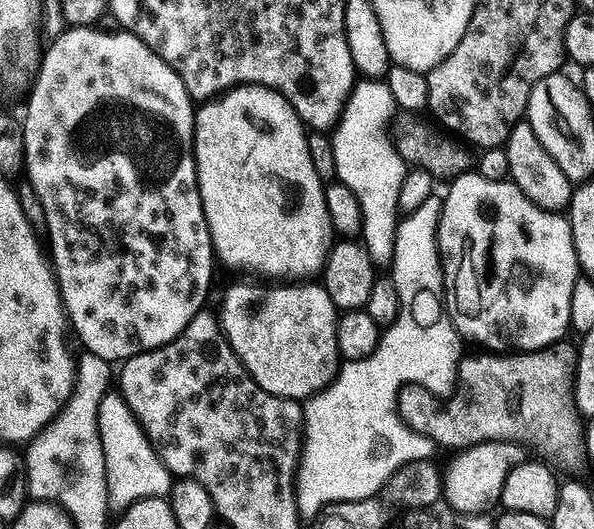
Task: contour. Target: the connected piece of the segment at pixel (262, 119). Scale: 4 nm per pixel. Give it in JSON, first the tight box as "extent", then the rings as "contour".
{"extent":[194,82,335,277],"contour":[[[250,82],[245,85],[235,85],[225,93],[203,102],[197,108],[194,117],[194,168],[198,174],[200,201],[204,209],[208,233],[219,264],[227,263],[228,266],[235,267],[238,271],[255,271],[258,275],[314,277],[321,272],[322,266],[326,264],[326,254],[332,246],[330,235],[333,236],[335,230],[328,217],[324,180],[316,173],[316,168],[312,165],[312,156],[308,153],[307,134],[307,128],[300,116],[295,113],[294,106],[273,87],[265,87],[261,83]]]}

